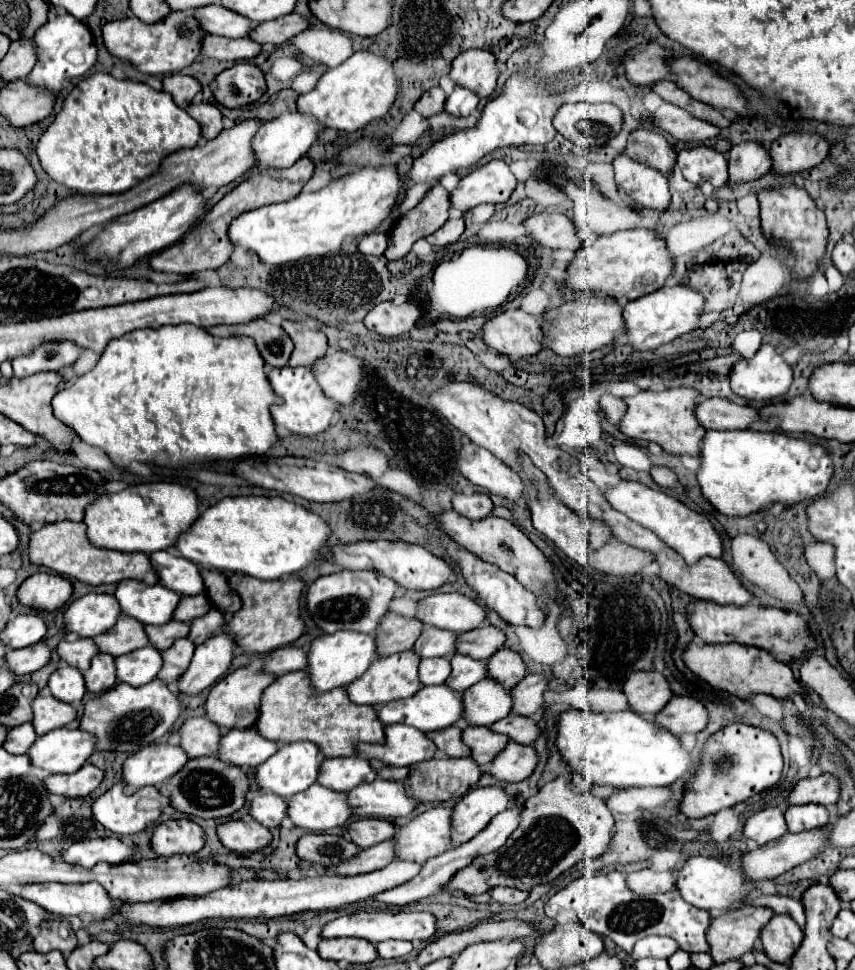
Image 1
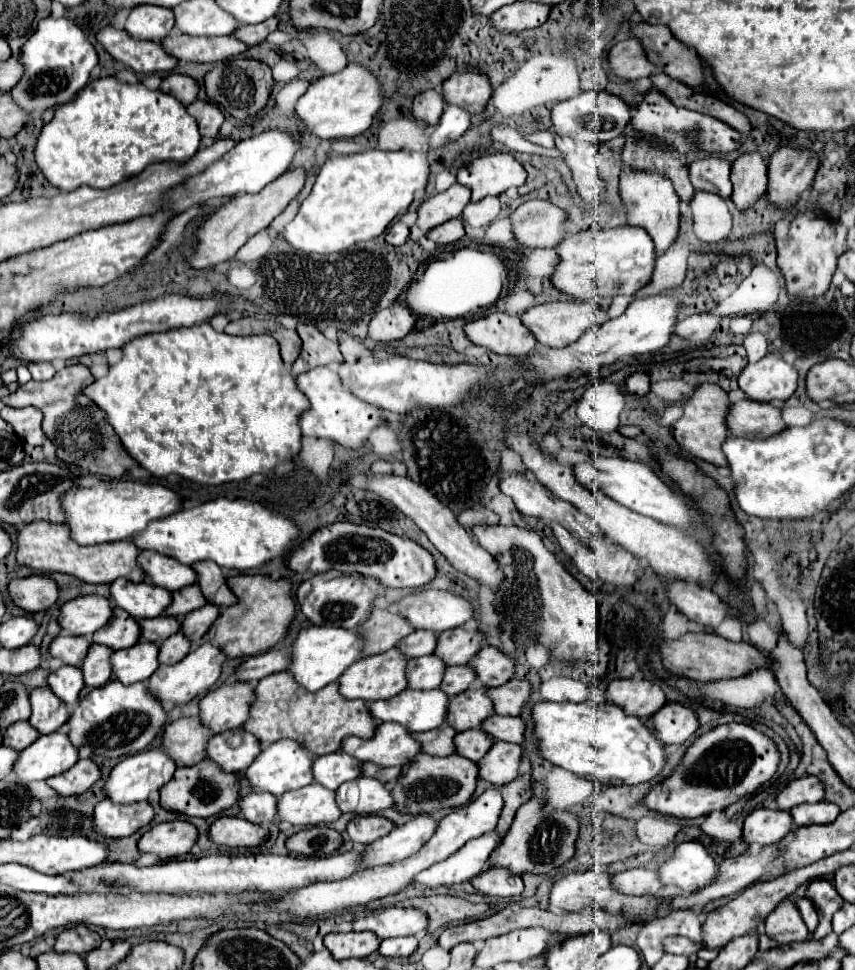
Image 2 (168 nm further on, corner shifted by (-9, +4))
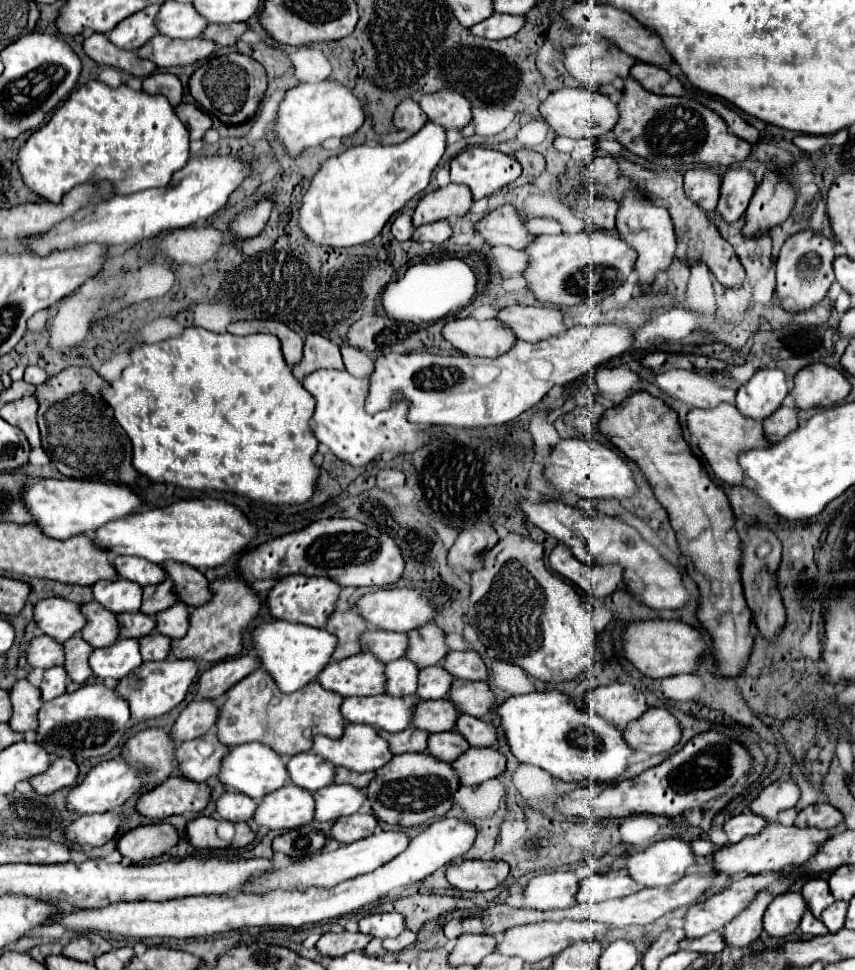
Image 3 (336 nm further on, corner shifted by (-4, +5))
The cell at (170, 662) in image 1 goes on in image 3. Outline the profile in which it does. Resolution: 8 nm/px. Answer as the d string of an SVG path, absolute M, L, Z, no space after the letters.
M153 631L153 635L147 635L145 639L139 639L141 643L141 655L143 661L163 661L169 657L169 649L171 649L171 637L161 635L157 631Z

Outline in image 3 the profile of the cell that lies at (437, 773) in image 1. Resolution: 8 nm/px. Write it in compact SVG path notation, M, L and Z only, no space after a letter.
M403 753L395 755L385 767L375 771L373 783L367 787L367 799L371 801L375 817L389 825L413 827L427 819L445 817L453 807L453 797L459 789L459 777L451 763L439 761L429 753Z

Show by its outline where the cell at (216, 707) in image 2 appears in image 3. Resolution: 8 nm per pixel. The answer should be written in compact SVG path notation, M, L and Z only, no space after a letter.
M193 699L177 717L175 725L171 727L171 735L175 743L197 739L215 727L217 717L219 717L219 707L215 701Z

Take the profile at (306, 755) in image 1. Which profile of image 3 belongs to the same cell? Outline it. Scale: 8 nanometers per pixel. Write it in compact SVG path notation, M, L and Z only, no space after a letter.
M245 743L231 749L231 753L225 757L221 775L221 783L227 789L235 789L239 793L245 793L253 797L255 801L261 801L267 793L273 793L289 783L289 771L287 771L287 759L279 753L275 753L271 747L263 743Z

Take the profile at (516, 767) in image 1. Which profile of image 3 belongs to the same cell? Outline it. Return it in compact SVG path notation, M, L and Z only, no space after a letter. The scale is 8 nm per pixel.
M471 747L461 759L453 761L461 785L481 785L505 771L505 755L497 747Z

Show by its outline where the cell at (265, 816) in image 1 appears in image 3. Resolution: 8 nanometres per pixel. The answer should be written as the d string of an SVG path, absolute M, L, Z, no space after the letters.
M227 791L217 799L217 813L227 821L249 821L253 819L257 801L241 795L239 791Z

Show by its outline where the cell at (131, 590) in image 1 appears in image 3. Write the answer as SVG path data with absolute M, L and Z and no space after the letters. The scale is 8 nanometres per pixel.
M129 579L97 581L93 585L93 597L105 609L109 609L117 615L119 613L137 613L141 609L143 587Z

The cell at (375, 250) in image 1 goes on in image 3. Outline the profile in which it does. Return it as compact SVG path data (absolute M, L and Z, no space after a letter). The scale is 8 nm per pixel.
M401 213L395 217L395 221L391 223L391 233L397 241L407 241L413 235L413 225L411 225L411 217L407 213Z

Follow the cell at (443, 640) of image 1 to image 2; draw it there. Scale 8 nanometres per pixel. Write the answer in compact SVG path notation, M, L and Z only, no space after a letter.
M414 630L410 636L402 638L402 644L398 644L398 652L402 652L408 660L418 656L428 656L434 652L436 646L436 634L430 630Z

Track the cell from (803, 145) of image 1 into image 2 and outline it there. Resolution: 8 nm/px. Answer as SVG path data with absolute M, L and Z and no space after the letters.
M794 148L776 150L768 164L766 200L780 210L796 206L802 192L812 186L816 170L818 158L814 152Z

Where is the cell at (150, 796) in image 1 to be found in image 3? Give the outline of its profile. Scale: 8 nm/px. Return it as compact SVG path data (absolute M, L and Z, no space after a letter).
M117 811L81 815L67 827L65 835L79 845L101 847L115 837L115 833L123 827L123 823L125 817Z

